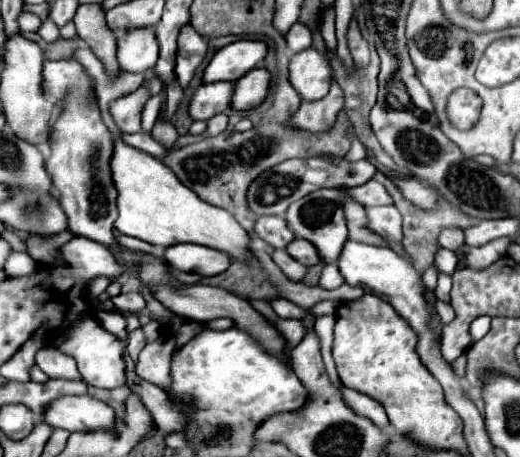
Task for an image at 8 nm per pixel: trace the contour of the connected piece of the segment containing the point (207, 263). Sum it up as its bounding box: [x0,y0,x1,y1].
[164,243,230,277]

